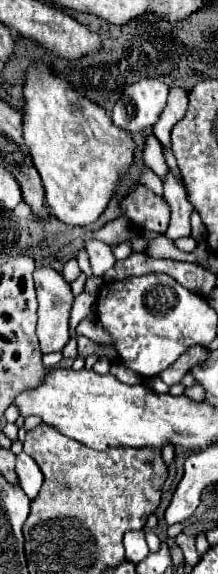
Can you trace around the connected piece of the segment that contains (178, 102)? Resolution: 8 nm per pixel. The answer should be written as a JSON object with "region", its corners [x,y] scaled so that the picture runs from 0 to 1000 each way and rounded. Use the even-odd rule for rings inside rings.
{"region":[[[794,153],[775,160],[775,174],[766,174],[766,185],[757,192],[739,195],[720,216],[702,220],[702,233],[729,240],[729,247],[748,254],[775,254],[775,233],[784,233],[784,223],[839,206],[858,192],[858,157],[839,153]]]}

